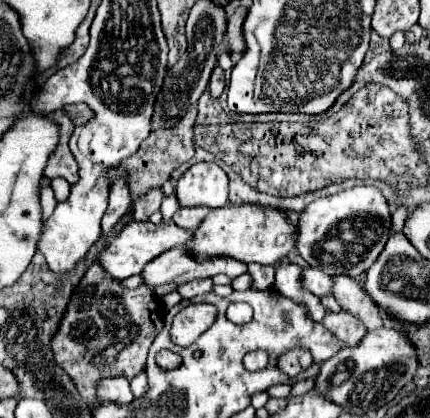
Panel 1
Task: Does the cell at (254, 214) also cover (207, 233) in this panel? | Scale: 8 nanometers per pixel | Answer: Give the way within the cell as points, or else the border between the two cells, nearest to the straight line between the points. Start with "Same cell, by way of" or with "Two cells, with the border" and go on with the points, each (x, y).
Same cell, by way of (217, 237)

